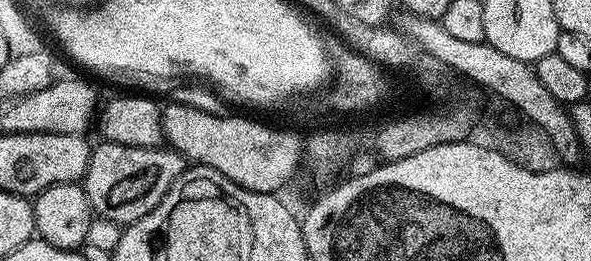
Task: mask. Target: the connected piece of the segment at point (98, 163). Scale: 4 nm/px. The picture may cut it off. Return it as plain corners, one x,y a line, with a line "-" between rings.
103,140
101,144
95,144
90,150
84,188
91,210
99,218
110,220
119,227
131,225
133,221
148,215
148,211
152,211
152,207
164,199
172,183
176,183
176,179
188,167
186,158
169,147
145,149
108,140

